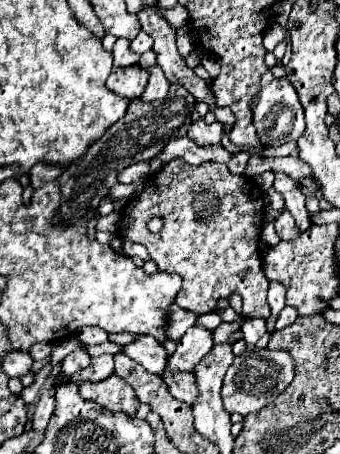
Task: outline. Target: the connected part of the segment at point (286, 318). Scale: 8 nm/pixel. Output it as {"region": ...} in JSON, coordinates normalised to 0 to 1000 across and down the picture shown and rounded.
{"region":[[[835,676],[829,681],[829,689],[818,694],[818,707],[812,707],[812,725],[835,725],[841,716],[853,716],[853,711],[865,711],[871,707],[871,698],[876,698],[876,685],[865,685],[865,676]]]}

